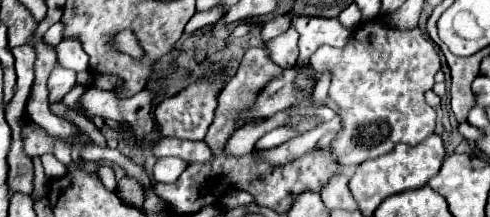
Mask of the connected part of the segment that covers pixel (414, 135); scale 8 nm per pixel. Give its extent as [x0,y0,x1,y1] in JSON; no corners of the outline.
[310,16,442,166]

